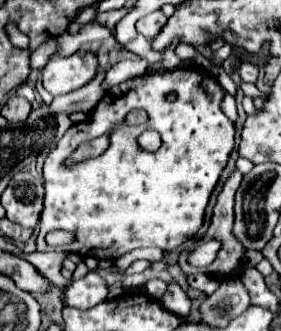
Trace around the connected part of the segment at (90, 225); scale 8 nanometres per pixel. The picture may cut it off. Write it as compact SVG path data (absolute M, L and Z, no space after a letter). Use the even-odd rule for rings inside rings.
M196 65L186 71L134 77L130 81L112 87L106 93L106 97L98 103L94 113L84 123L72 125L66 131L66 135L58 141L56 149L50 151L46 157L44 163L46 197L44 197L44 211L40 217L40 233L36 237L38 251L60 249L66 253L76 253L80 257L114 261L138 247L160 247L162 251L172 251L180 247L188 237L192 237L200 229L208 199L235 145L234 123L222 113L220 103L222 103L222 87L204 69L198 69ZM168 91L176 93L174 107L164 99ZM132 109L144 109L148 113L148 121L140 127L118 127L110 135L110 147L100 157L66 165L66 159L76 151L78 145L108 133L116 123L122 123L128 111ZM144 129L154 129L162 135L162 147L156 153L148 153L140 149L140 145L136 143L138 135ZM54 229L74 233L74 243L62 247L50 247L48 243L44 243L44 237Z

